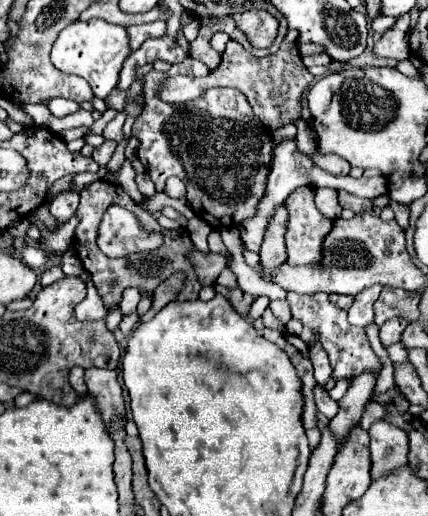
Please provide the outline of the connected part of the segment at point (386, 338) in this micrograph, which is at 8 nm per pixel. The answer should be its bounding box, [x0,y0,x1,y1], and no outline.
[379,318,407,348]

